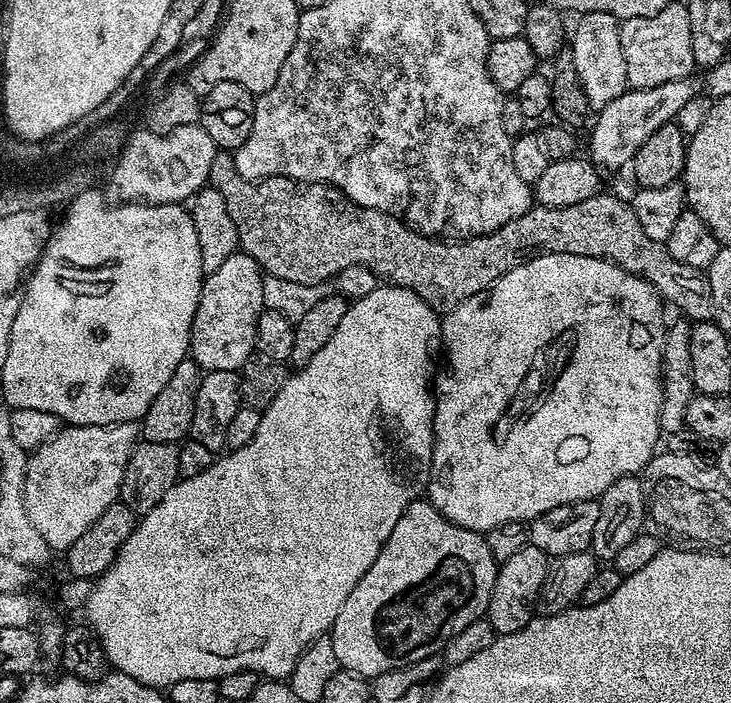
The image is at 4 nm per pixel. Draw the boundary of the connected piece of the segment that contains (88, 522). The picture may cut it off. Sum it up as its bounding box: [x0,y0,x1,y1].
[22,423,138,550]

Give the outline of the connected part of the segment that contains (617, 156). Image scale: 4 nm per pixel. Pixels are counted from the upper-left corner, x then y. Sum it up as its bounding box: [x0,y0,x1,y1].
[588,79,698,170]

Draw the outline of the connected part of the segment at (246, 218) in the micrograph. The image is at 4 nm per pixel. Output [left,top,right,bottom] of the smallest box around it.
[208,150,714,322]

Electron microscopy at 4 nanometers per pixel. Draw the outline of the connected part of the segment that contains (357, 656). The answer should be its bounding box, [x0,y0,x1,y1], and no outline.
[330,498,498,678]

